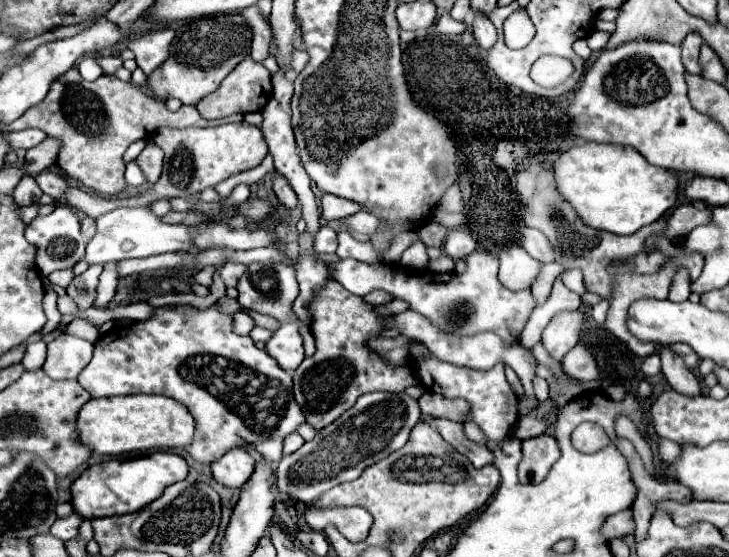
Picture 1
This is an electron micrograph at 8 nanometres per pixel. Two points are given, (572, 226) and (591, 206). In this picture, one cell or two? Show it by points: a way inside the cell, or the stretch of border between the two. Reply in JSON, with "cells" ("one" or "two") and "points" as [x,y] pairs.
{"cells":"two","points":[[553,168],[558,191],[565,200],[568,200],[568,203],[572,204],[572,207],[585,224],[623,236],[633,235],[642,227]]}

